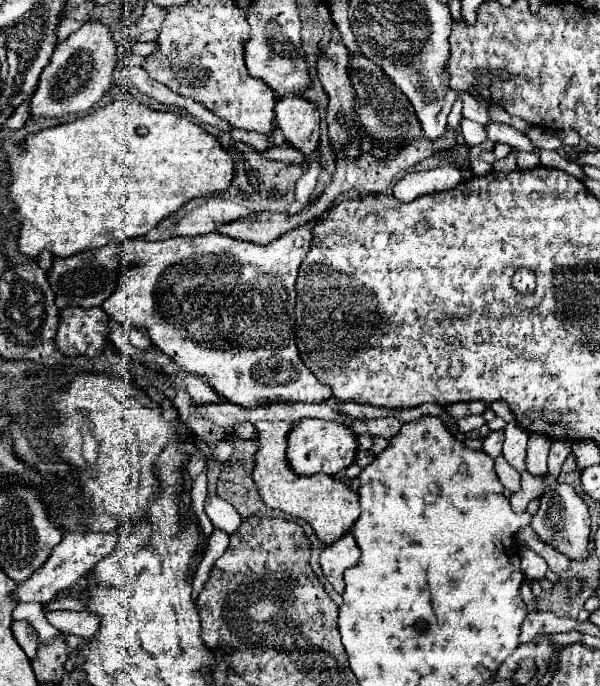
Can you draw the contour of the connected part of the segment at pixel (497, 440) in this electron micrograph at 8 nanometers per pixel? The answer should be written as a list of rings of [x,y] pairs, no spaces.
[[[497,430],[497,432],[491,432],[485,440],[483,440],[483,450],[491,456],[491,458],[499,458],[503,452],[503,430]]]

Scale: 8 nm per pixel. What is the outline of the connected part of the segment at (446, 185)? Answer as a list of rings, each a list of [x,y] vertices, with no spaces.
[[[441,164],[427,172],[409,172],[403,180],[393,186],[393,196],[401,202],[413,202],[423,194],[435,194],[451,190],[463,182],[461,170],[453,164]]]

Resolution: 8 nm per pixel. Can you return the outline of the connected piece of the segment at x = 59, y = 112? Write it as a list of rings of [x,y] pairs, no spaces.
[[[85,22],[65,42],[55,46],[51,66],[43,70],[37,92],[29,102],[31,120],[63,118],[67,114],[87,112],[109,90],[117,66],[117,42],[111,30],[101,22]]]

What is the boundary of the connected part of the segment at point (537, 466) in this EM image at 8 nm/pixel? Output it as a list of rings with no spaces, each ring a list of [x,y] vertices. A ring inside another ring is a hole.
[[[539,434],[529,436],[529,446],[527,446],[526,470],[535,476],[544,476],[548,472],[547,457],[551,438],[543,438]]]

